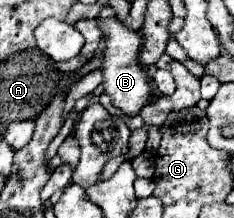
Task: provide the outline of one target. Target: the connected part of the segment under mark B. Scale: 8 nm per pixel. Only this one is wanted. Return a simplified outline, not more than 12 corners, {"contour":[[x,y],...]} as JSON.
{"contour":[[116,17],[104,35],[102,85],[112,105],[136,115],[152,87],[140,67],[140,33]]}

